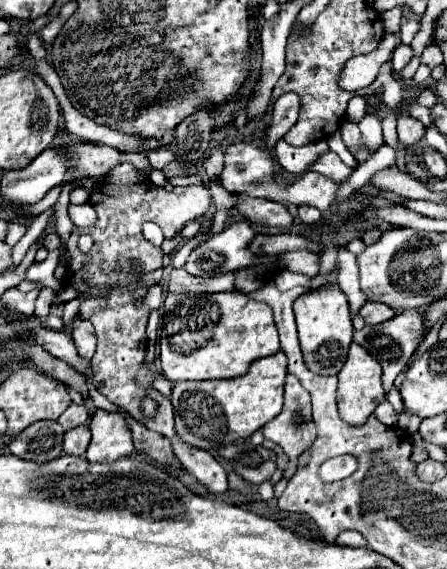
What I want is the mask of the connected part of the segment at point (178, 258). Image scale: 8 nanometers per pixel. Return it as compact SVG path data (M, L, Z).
M204 233L188 240L184 246L172 256L174 268L180 269L185 265L190 253L204 240Z

